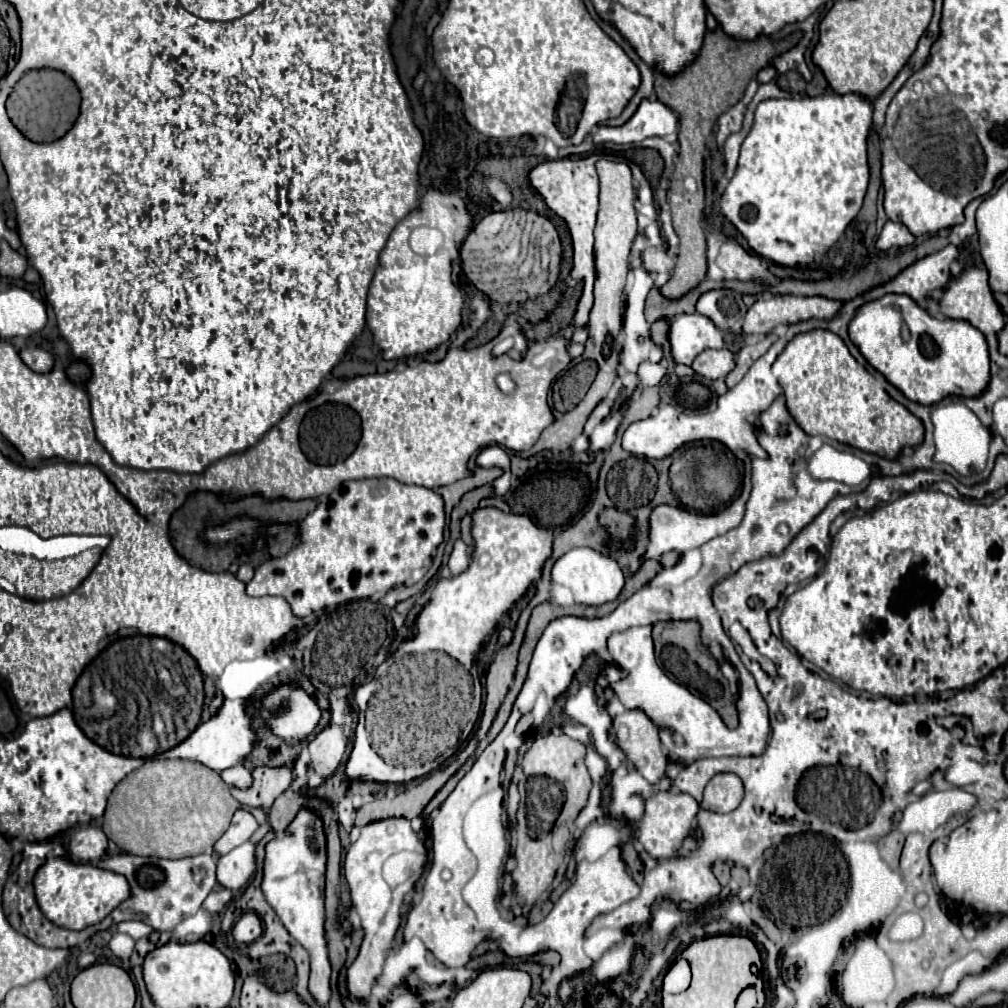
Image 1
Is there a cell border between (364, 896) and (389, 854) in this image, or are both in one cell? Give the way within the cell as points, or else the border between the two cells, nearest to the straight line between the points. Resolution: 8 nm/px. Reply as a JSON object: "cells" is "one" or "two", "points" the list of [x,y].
{"cells":"one","points":[[377,868]]}

